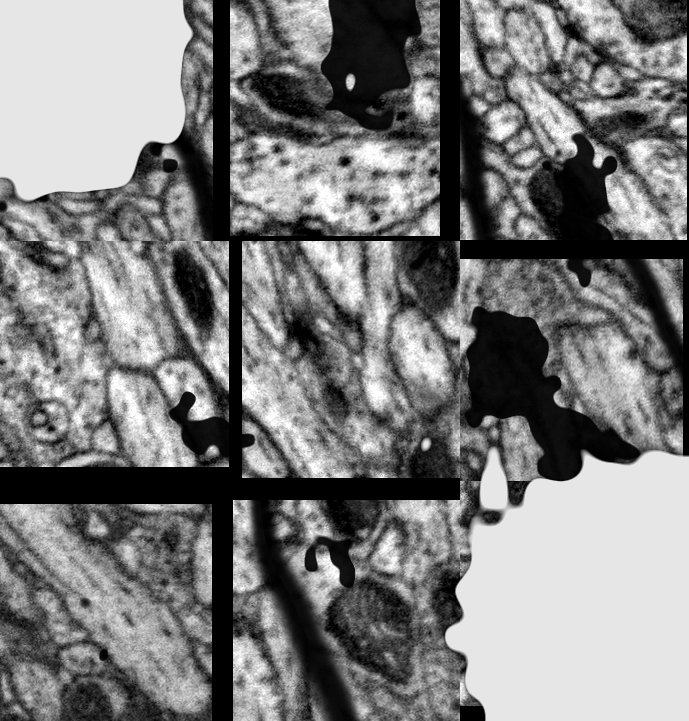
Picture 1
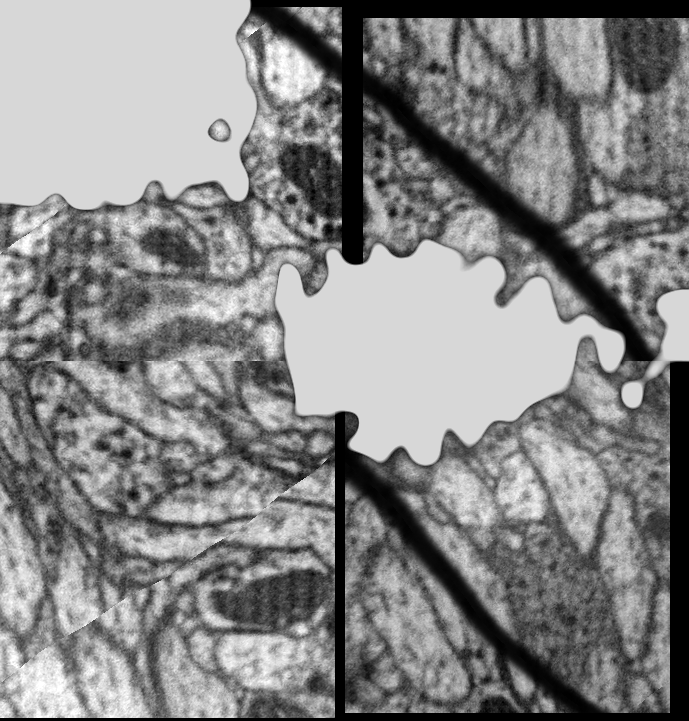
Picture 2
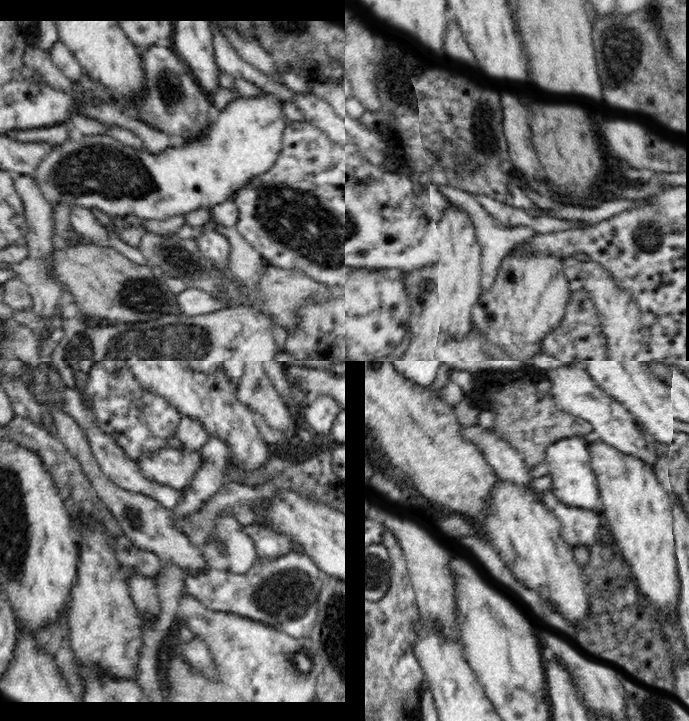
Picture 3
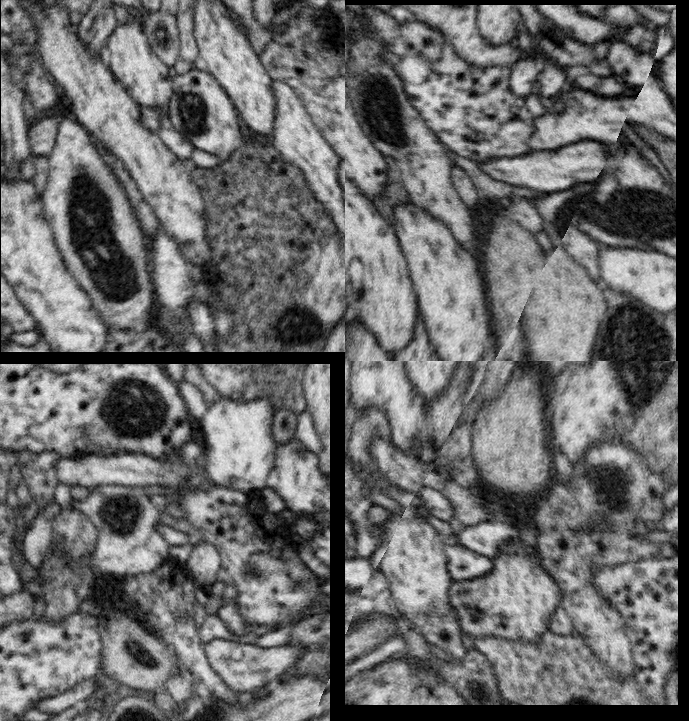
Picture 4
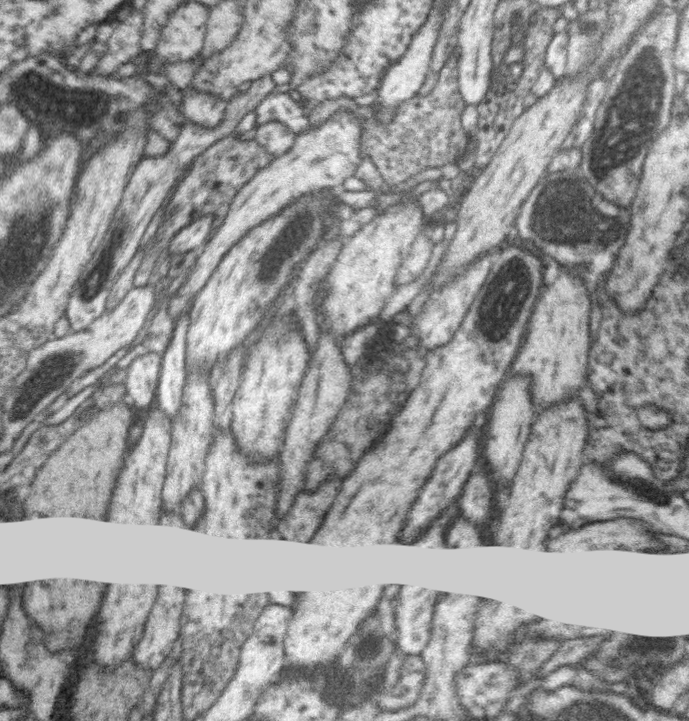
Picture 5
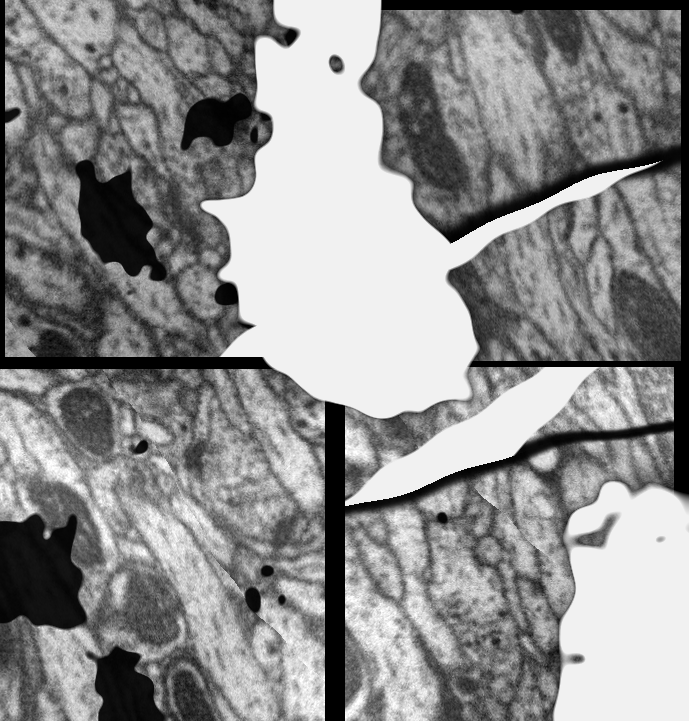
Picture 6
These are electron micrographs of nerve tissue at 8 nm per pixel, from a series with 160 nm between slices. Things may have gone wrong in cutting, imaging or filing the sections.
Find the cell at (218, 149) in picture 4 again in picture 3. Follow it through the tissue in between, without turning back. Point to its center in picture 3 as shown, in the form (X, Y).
(568, 456)

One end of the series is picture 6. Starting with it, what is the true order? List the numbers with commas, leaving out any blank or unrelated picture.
6, 5, 1, 3, 2, 4

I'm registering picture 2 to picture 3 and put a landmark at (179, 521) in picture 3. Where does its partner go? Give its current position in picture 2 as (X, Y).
(156, 562)

